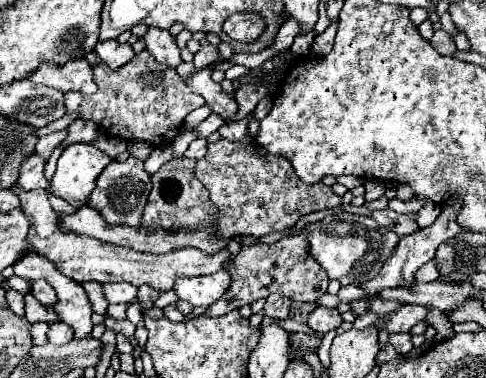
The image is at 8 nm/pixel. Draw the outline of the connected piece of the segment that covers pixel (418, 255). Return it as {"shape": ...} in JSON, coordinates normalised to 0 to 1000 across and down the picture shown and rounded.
{"shape":[[[932,521],[912,542],[912,553],[889,601],[881,601],[881,606],[860,606],[856,616],[844,616],[844,622],[823,627],[823,638],[819,638],[819,648],[815,648],[815,664],[798,680],[798,690],[790,690],[782,722],[778,722],[765,743],[757,743],[757,749],[745,754],[745,765],[753,770],[753,786],[774,786],[774,780],[778,780],[786,765],[794,765],[794,759],[848,754],[848,749],[852,749],[852,722],[856,722],[877,690],[885,690],[885,685],[893,680],[893,669],[897,669],[897,659],[901,659],[901,648],[905,648],[909,638],[918,638],[918,632],[926,632],[926,627],[934,627],[934,622],[942,622],[942,616],[965,614],[965,608],[955,608],[938,587],[938,574],[949,548],[951,532]]]}

